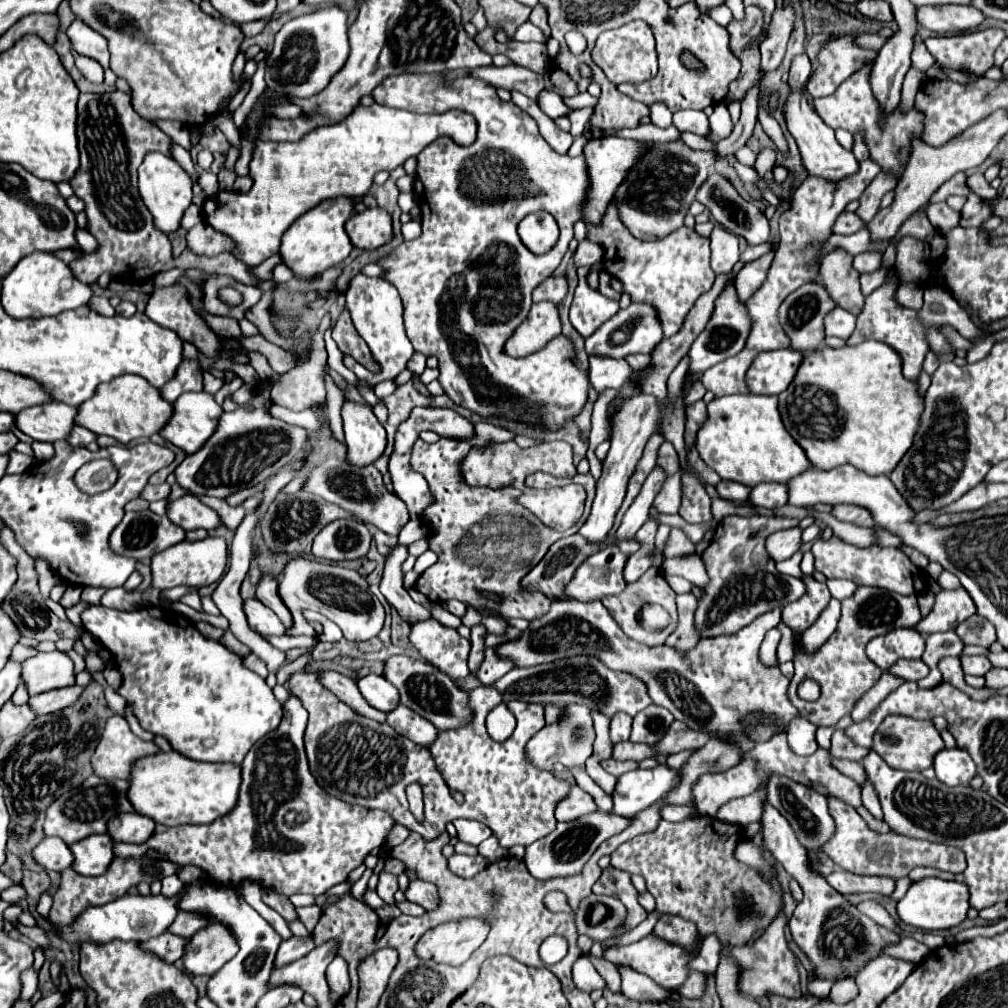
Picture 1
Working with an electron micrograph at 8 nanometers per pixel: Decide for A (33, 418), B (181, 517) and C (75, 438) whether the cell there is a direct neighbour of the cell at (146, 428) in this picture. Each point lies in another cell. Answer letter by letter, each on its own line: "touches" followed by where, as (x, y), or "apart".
A: touches (75, 416)
B: apart
C: touches (88, 429)

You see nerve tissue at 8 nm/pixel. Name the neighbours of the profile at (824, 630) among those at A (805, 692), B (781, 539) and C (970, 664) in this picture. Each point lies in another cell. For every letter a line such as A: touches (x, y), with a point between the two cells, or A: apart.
A: apart
B: apart
C: apart

